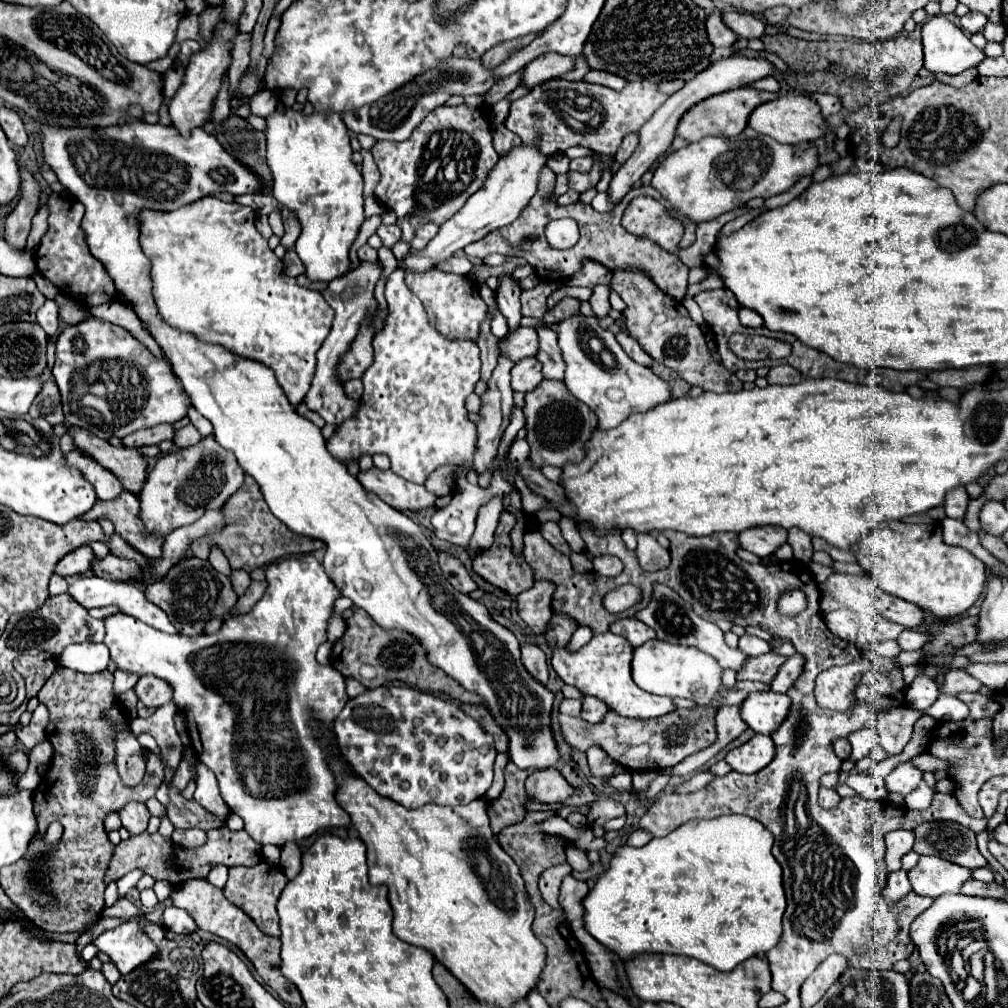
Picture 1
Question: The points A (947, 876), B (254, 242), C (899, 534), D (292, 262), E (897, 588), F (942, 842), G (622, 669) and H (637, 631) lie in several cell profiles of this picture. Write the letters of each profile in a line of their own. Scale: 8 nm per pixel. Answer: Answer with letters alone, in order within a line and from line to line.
A
B
C E
D
F
G
H

